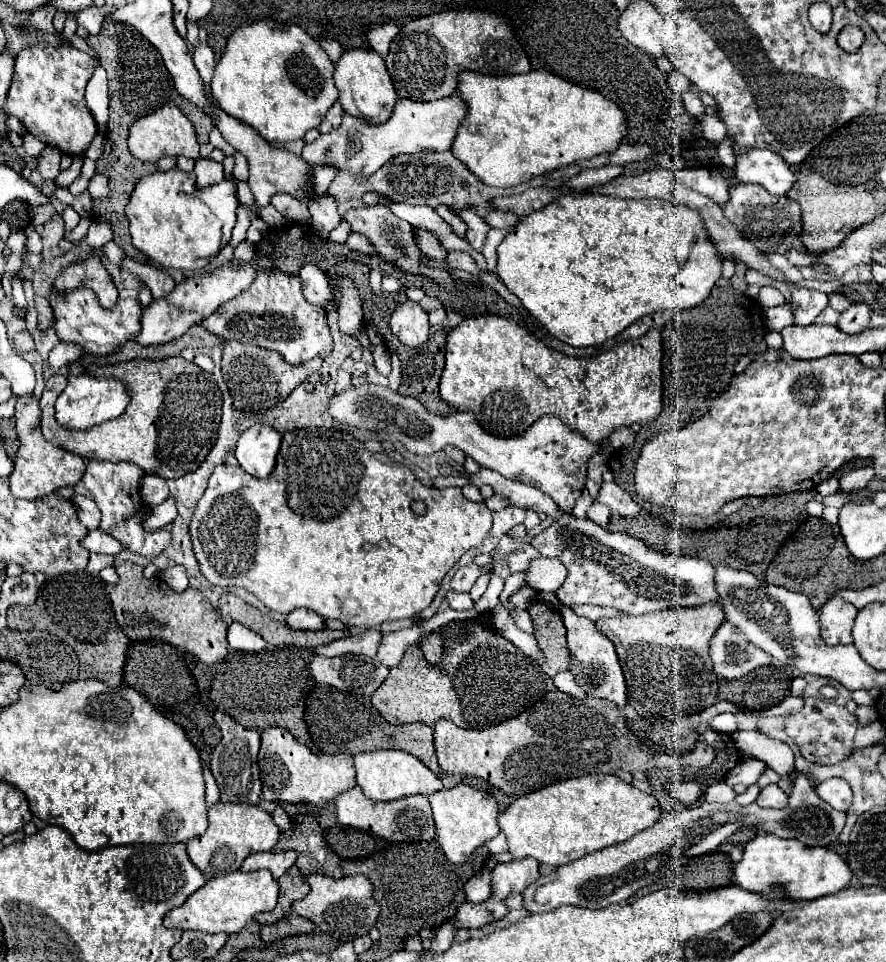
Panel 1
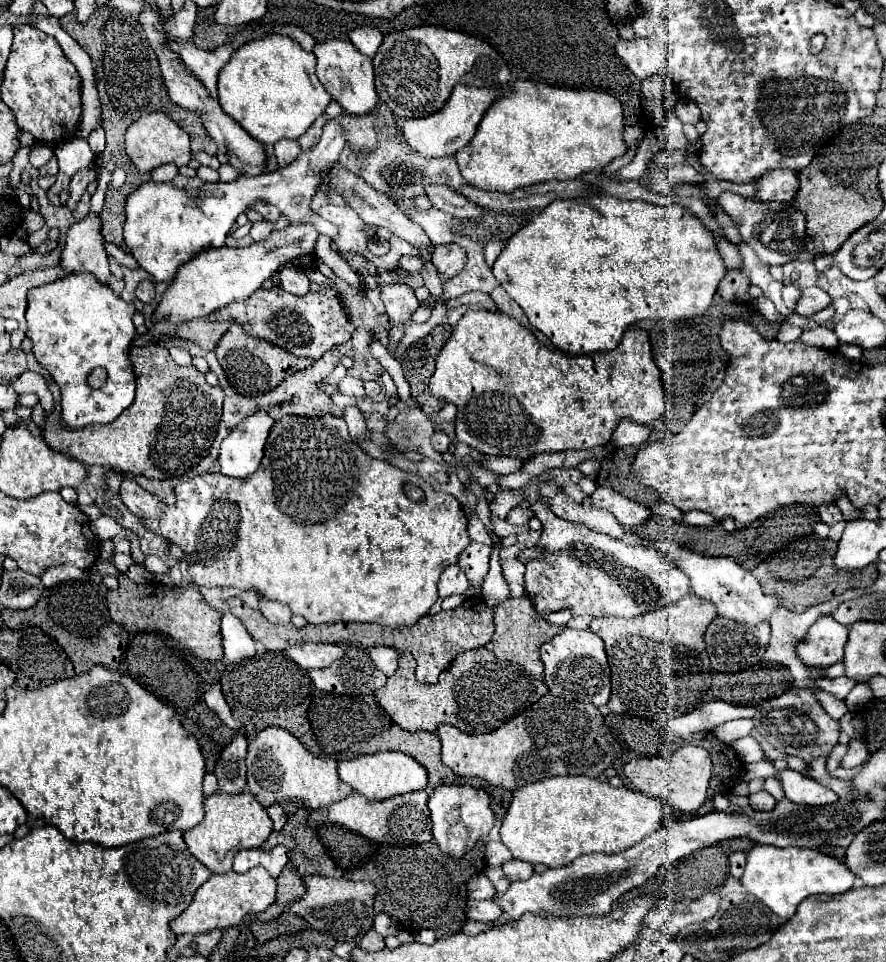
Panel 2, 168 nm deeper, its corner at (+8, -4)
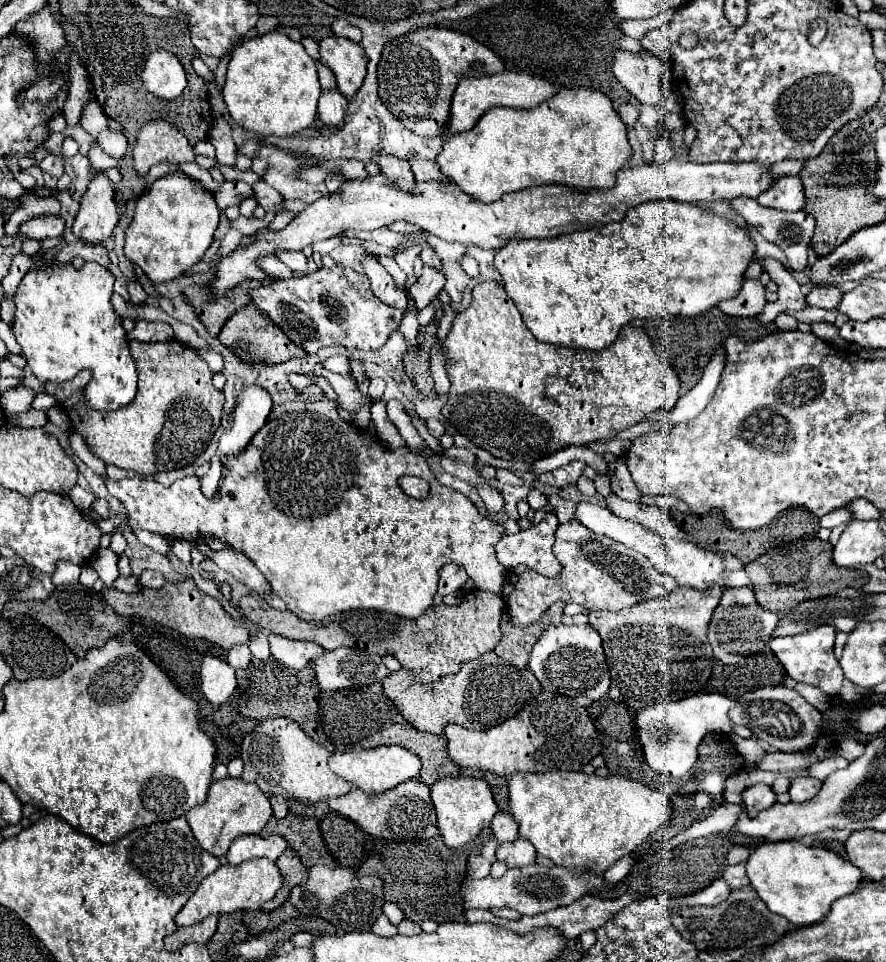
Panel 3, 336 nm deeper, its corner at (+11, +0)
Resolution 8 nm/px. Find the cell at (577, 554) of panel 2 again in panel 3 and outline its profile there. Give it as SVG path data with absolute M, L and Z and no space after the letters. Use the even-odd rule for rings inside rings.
M579 522L559 524L553 554L561 562L561 572L555 580L539 576L533 568L525 566L509 570L507 586L501 590L501 598L507 608L507 616L515 622L515 626L531 626L551 604L559 600L581 604L587 610L621 610L647 598L663 596L677 586L673 578L657 572L645 556L611 538L593 534Z

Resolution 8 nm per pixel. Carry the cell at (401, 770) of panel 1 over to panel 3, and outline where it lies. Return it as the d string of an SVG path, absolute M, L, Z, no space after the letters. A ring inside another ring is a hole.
M379 746L373 750L363 750L363 752L333 752L329 756L329 768L349 780L351 784L355 784L357 788L361 788L363 792L369 794L377 794L377 792L385 792L405 780L417 778L419 770L421 770L421 762L419 758L409 752L403 746Z

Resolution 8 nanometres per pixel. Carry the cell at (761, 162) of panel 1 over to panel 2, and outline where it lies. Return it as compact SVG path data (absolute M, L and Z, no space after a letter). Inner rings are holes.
M772 170L752 184L756 186L756 198L762 202L792 202L798 192L798 178L792 170Z

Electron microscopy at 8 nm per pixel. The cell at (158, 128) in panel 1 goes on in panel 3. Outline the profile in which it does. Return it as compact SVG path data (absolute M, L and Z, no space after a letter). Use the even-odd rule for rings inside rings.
M155 120L139 130L137 144L133 148L133 160L137 174L147 176L153 164L193 162L195 152L177 128L173 128L165 120Z

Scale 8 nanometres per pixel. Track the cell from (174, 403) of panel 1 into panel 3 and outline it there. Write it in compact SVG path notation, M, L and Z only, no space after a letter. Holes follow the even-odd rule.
M131 340L129 350L137 366L139 386L135 398L127 406L111 412L89 408L85 400L87 372L79 372L69 382L49 382L47 394L59 398L59 404L71 418L73 430L87 438L91 452L105 464L145 476L193 464L195 458L207 450L221 422L225 396L215 390L213 372L205 360L199 358L197 350L177 340Z

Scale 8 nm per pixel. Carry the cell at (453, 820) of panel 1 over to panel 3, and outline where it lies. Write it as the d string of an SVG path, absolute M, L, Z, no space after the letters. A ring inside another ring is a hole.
M443 778L431 786L431 798L437 810L437 826L449 848L461 848L467 842L475 840L477 834L487 828L493 816L499 812L491 788L479 778Z

